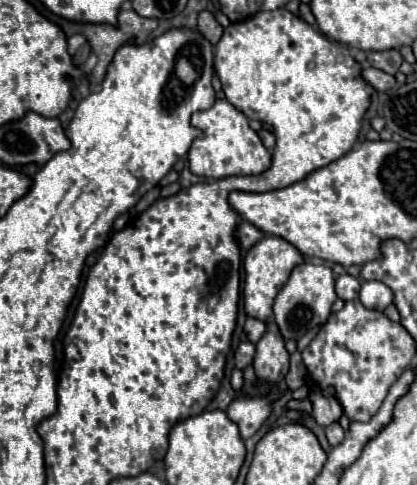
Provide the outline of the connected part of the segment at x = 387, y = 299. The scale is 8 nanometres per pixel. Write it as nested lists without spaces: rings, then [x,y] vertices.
[[[363,282],[359,290],[359,300],[369,310],[385,310],[393,302],[393,292],[381,282]]]

